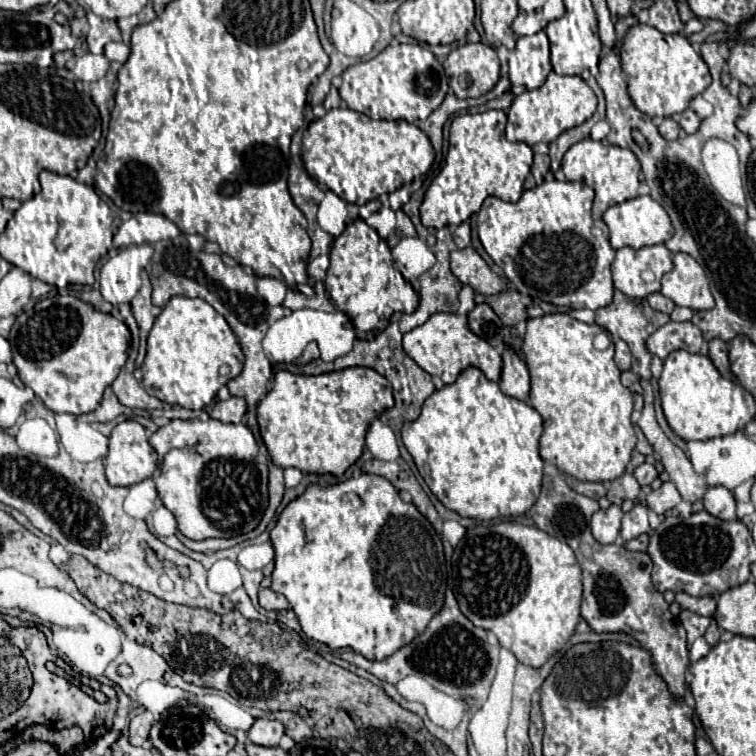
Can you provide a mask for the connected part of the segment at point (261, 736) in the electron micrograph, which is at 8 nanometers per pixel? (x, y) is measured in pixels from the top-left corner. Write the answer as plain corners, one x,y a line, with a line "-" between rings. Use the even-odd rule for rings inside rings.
255,719
253,727
247,731
247,737
255,745
263,747
277,747
281,735
285,733
285,727
279,721
269,721
269,719

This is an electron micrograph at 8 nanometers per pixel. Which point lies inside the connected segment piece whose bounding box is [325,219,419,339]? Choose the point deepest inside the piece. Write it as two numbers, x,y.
363,281

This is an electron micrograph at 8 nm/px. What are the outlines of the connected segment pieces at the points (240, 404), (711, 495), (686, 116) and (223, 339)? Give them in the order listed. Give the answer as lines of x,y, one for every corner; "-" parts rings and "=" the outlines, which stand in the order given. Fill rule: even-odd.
231,397
227,401
217,401
211,409
211,417
221,423
241,423
247,411
247,403
241,397
=
711,487
705,493
703,505
705,505
705,511
711,513
713,517
719,517
723,521
737,519
737,513
735,513
737,507
735,507
733,493
729,489
725,489
725,487
=
685,109
681,115
679,115
679,125
683,127
685,133
695,133
699,129
699,123
701,119
695,115
693,109
=
175,295
163,307
161,315
155,319
155,325
147,339
147,355
143,361
143,387
149,395
167,401
169,405
179,405
185,409
203,409
209,405
217,391
239,371
243,369
243,353
237,343
235,333
231,331
229,323
203,299
191,299
183,295
-
229,365
231,373
227,377
219,375
219,367

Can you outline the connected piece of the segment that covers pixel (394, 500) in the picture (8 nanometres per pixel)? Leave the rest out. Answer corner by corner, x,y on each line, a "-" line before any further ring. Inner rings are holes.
361,473
359,477
351,477
347,481
339,481
335,485
327,485
327,487
309,485
303,495
293,499
283,509
283,513
279,515
275,527
271,529
269,535
271,535
271,545
275,549
275,569
271,575
271,579
273,579
271,589
275,593
281,593
287,597
291,609
295,611
295,615
303,627
303,633
315,641
329,645
331,649
351,647
353,651
365,655
367,659
373,659
373,661
385,659
387,655
393,655
399,647
403,647
403,643
411,643
411,639
415,635
419,635
419,631
423,631
423,627
427,627
427,623
431,621
431,615
435,615
435,611
439,611
439,607
443,607
445,557
443,557
441,539
435,533
435,529
431,527
431,523
415,509
415,505
405,503
401,499
399,491
385,477

